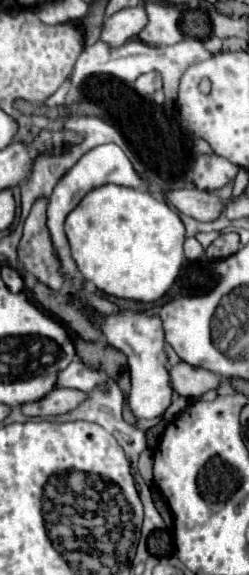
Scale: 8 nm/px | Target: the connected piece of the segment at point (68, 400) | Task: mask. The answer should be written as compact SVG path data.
M54 388L40 402L24 404L22 414L28 416L28 418L36 418L36 416L44 418L44 416L66 414L72 408L76 408L76 404L80 404L80 400L84 400L84 396L88 396L88 394L86 392L76 392L74 388Z

